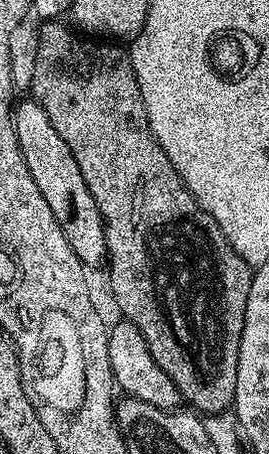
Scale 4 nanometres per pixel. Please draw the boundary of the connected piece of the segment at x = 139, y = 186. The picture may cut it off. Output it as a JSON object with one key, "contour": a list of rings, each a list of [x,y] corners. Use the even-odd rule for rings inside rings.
{"contour":[[[47,19],[39,29],[39,46],[35,49],[35,70],[31,73],[31,89],[34,100],[49,115],[49,123],[57,127],[57,135],[65,139],[69,151],[73,151],[73,159],[77,159],[77,167],[81,167],[81,175],[85,178],[85,187],[89,187],[89,195],[97,203],[97,211],[101,211],[107,256],[105,258],[107,277],[111,280],[111,297],[120,309],[122,320],[131,321],[141,331],[149,349],[149,355],[169,379],[177,387],[180,398],[187,401],[192,410],[199,415],[225,413],[232,408],[237,387],[237,359],[241,347],[241,331],[245,327],[245,303],[249,303],[249,287],[251,286],[252,266],[246,265],[233,251],[233,247],[225,239],[221,227],[193,199],[193,195],[183,186],[179,172],[169,163],[169,155],[157,143],[153,131],[149,127],[149,119],[145,111],[145,103],[141,99],[141,87],[137,87],[137,75],[133,71],[130,52],[122,44],[104,43],[99,39],[88,39],[80,35],[74,28],[66,29],[59,19]]]}

